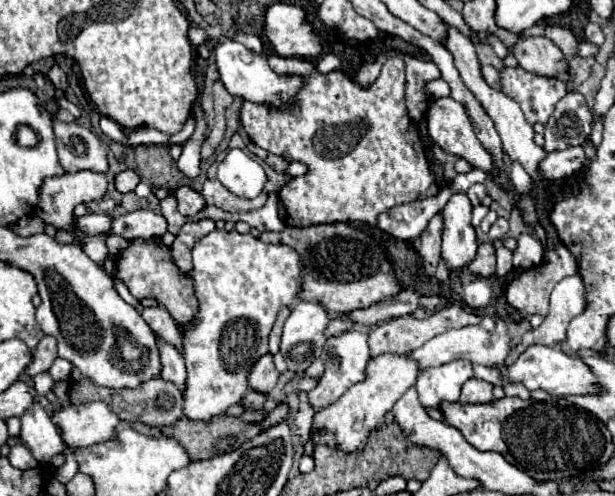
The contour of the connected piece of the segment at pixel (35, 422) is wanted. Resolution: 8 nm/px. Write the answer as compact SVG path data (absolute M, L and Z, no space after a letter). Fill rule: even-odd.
M23 371L17 381L25 383L33 397L31 409L21 415L21 437L27 445L27 449L33 453L33 457L39 463L49 463L55 455L65 453L65 443L63 443L61 435L57 433L55 425L51 423L49 415L45 413L43 405L39 403L31 375L27 371Z

